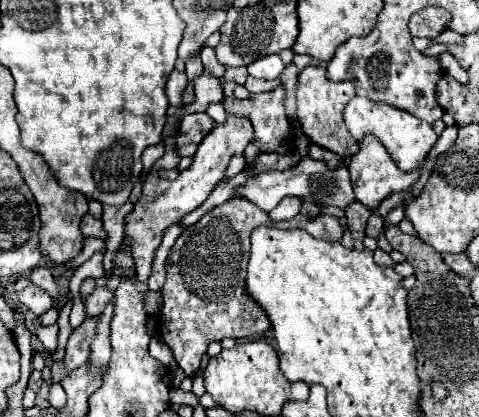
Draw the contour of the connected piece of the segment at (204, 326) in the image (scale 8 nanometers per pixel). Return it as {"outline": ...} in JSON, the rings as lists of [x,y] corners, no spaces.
{"outline":[[[230,198],[222,206],[214,208],[206,216],[202,216],[202,220],[198,224],[186,228],[180,234],[180,238],[176,240],[176,244],[172,246],[168,260],[166,260],[166,284],[162,288],[164,306],[162,306],[162,314],[160,314],[160,336],[170,346],[178,366],[184,370],[186,376],[194,376],[198,372],[200,358],[204,356],[208,344],[220,342],[226,336],[246,338],[250,334],[266,332],[270,328],[270,320],[268,320],[266,312],[252,300],[252,296],[246,290],[246,270],[248,270],[246,256],[250,254],[250,232],[258,226],[302,228],[308,234],[312,234],[314,238],[324,238],[330,242],[340,242],[340,238],[342,238],[342,226],[340,226],[338,218],[334,218],[334,216],[322,214],[322,216],[310,220],[310,218],[298,214],[292,220],[282,220],[282,222],[274,224],[264,210],[256,208],[252,202],[248,202],[244,198]]]}

